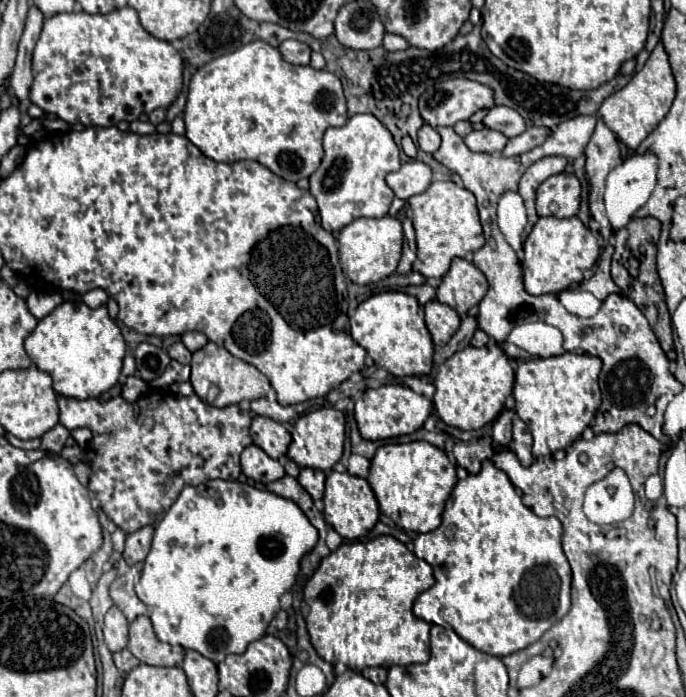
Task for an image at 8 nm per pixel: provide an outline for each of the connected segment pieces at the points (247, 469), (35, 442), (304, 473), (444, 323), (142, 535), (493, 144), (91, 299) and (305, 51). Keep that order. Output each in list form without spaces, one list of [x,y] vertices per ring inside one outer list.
[[[251,444],[243,450],[241,454],[241,468],[243,468],[243,474],[255,482],[263,482],[263,484],[269,484],[269,482],[275,482],[275,480],[281,480],[285,476],[285,470],[283,466],[269,458],[259,446]]]
[[[5,434],[5,438],[7,438],[13,446],[23,448],[23,450],[35,450],[35,448],[39,448],[39,446],[41,446],[41,438],[33,438],[33,440],[19,440],[19,438],[9,436],[9,434]]]
[[[303,468],[299,474],[299,484],[311,494],[313,500],[321,500],[323,498],[323,482],[325,482],[325,472],[319,470],[311,470],[311,468]]]
[[[433,300],[433,302],[425,304],[425,324],[427,324],[427,330],[431,332],[435,348],[441,348],[457,332],[459,324],[461,324],[461,318],[447,304],[441,304],[441,302]]]
[[[143,526],[141,530],[137,530],[133,534],[127,534],[123,558],[127,560],[129,566],[133,566],[137,562],[143,562],[147,558],[151,538],[153,538],[153,526]]]
[[[481,128],[481,130],[473,130],[469,136],[465,136],[465,144],[469,146],[469,150],[473,152],[501,152],[507,144],[507,138],[501,132],[489,130],[489,128]]]
[[[93,288],[93,290],[89,290],[89,292],[83,294],[83,302],[85,302],[89,308],[99,308],[101,304],[107,302],[107,298],[109,298],[107,292],[101,290],[101,288]]]
[[[285,40],[279,46],[279,52],[283,54],[283,58],[289,64],[309,64],[309,56],[311,56],[311,48],[303,42],[297,40]]]

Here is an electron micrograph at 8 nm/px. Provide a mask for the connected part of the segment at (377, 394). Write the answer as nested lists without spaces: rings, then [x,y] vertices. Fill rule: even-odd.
[[[385,384],[379,388],[369,388],[355,402],[355,420],[365,440],[387,440],[403,434],[413,434],[423,426],[423,422],[431,412],[433,412],[433,402],[429,398],[401,384]]]

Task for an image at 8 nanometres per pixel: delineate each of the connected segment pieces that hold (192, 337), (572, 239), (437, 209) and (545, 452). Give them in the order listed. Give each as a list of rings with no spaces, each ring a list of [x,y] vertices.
[[[185,332],[185,334],[181,336],[181,342],[183,342],[191,352],[195,352],[195,350],[203,348],[209,340],[207,340],[207,336],[205,336],[203,332]]]
[[[577,216],[573,218],[539,218],[533,226],[531,234],[523,244],[525,260],[521,262],[525,276],[525,290],[533,296],[541,294],[559,294],[569,284],[579,284],[583,280],[583,272],[589,270],[599,258],[597,238],[581,224]]]
[[[431,182],[431,186],[423,194],[411,196],[407,202],[413,212],[417,238],[417,258],[413,262],[413,270],[421,272],[425,278],[445,276],[453,258],[463,258],[467,252],[475,252],[485,244],[475,196],[455,182]]]
[[[571,352],[551,358],[531,358],[517,366],[513,386],[515,412],[529,426],[535,458],[543,458],[549,456],[549,452],[567,448],[593,422],[601,404],[601,390],[597,384],[599,372],[599,358]]]

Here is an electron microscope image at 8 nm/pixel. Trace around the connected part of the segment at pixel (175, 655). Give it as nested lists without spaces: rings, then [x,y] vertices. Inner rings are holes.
[[[137,616],[131,622],[127,648],[143,664],[151,666],[181,666],[185,656],[185,650],[181,646],[165,644],[155,636],[149,616]]]

